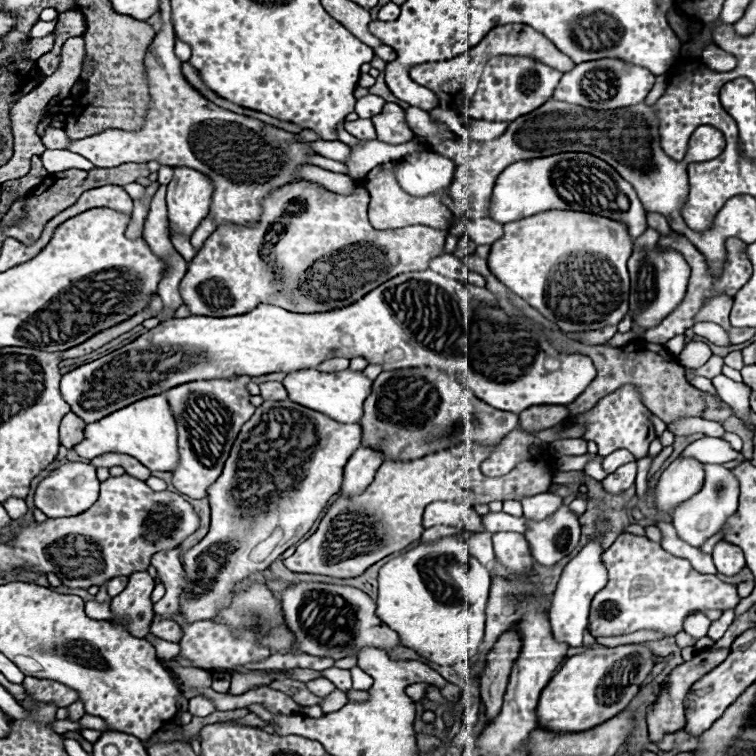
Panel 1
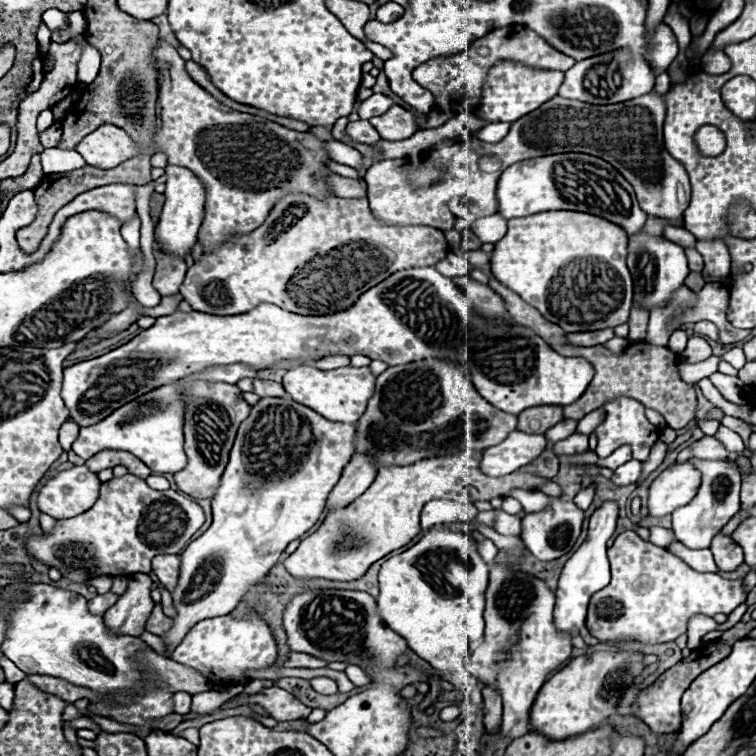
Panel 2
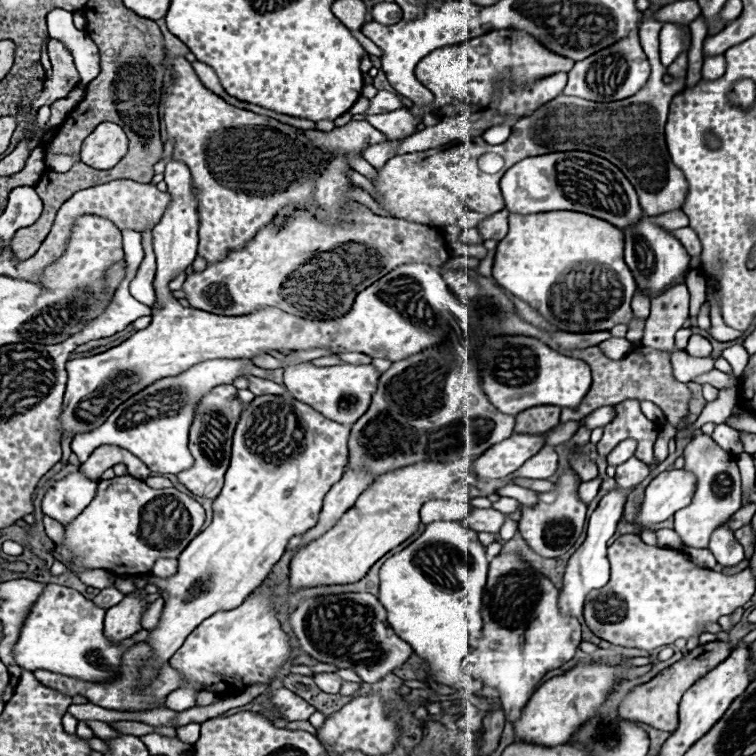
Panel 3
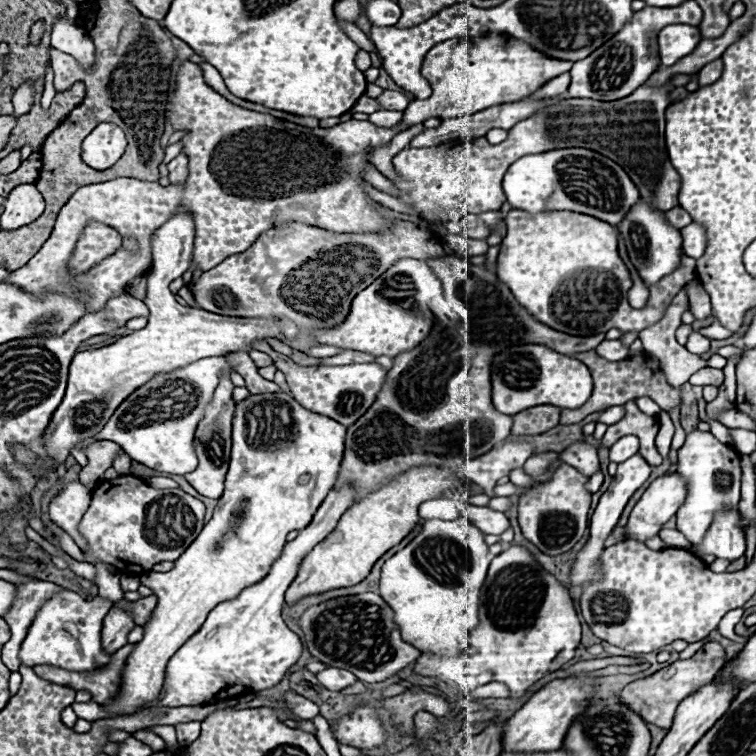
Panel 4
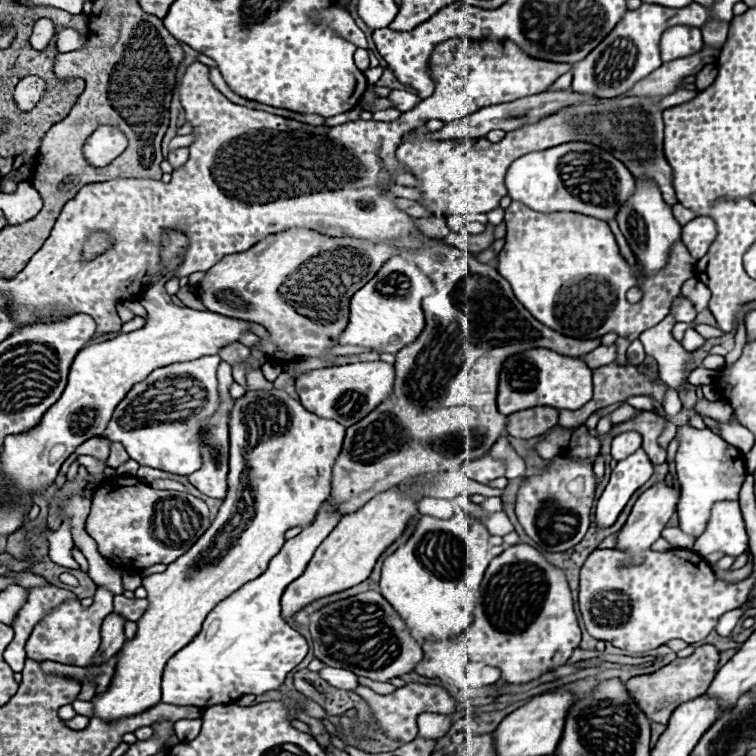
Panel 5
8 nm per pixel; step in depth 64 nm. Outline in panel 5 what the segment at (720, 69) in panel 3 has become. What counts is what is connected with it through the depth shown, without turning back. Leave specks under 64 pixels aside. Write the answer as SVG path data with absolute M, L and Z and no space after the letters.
M706 64L698 74L696 74L696 88L698 90L704 90L704 88L708 88L712 82L714 82L714 78L716 78L716 64Z

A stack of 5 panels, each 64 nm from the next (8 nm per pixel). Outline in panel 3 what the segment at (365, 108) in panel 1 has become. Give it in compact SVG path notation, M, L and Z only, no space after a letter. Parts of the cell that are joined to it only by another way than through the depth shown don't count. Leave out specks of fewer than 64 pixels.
M380 90L372 100L370 100L370 110L366 112L368 114L378 114L378 112L392 112L394 108L404 108L400 96L396 92L386 92L386 90Z

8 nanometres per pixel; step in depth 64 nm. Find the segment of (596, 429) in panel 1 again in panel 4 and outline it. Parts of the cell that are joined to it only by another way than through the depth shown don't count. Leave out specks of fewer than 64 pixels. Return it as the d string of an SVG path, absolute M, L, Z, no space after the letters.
M626 402L626 416L620 422L616 422L614 426L608 426L608 430L602 438L602 446L610 448L618 438L622 438L626 434L634 434L634 436L640 438L640 454L646 458L646 462L650 466L658 466L664 460L658 454L656 444L654 444L658 428L660 428L658 418L646 416L644 412L640 412L636 408L634 402Z

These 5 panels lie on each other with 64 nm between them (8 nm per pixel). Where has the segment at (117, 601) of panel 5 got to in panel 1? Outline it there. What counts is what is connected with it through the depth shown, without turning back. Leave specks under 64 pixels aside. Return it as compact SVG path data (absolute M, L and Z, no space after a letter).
M156 616L150 624L152 628L152 634L158 636L158 638L164 638L168 642L180 642L180 626L174 622L174 620L162 620L160 616Z

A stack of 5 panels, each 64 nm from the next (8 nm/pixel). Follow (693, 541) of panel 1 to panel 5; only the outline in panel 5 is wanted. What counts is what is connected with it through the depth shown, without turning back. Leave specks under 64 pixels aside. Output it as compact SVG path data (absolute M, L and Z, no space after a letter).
M678 426L676 428L678 438L678 452L676 452L676 472L678 482L682 486L680 502L678 502L678 516L680 516L680 528L688 534L700 536L706 528L710 508L720 500L738 500L740 486L746 476L746 464L744 454L724 442L718 434L714 434L710 428L698 430L694 426Z

